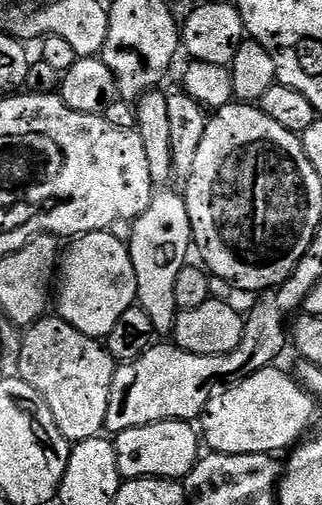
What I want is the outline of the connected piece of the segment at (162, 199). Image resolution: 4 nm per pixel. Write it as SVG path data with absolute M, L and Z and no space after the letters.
M166 187L155 192L148 211L134 220L134 230L130 236L130 258L136 271L138 284L137 304L152 319L155 334L173 334L174 318L180 310L176 303L176 275L188 263L186 257L192 253L190 220L186 198L181 192L173 193L173 188Z

